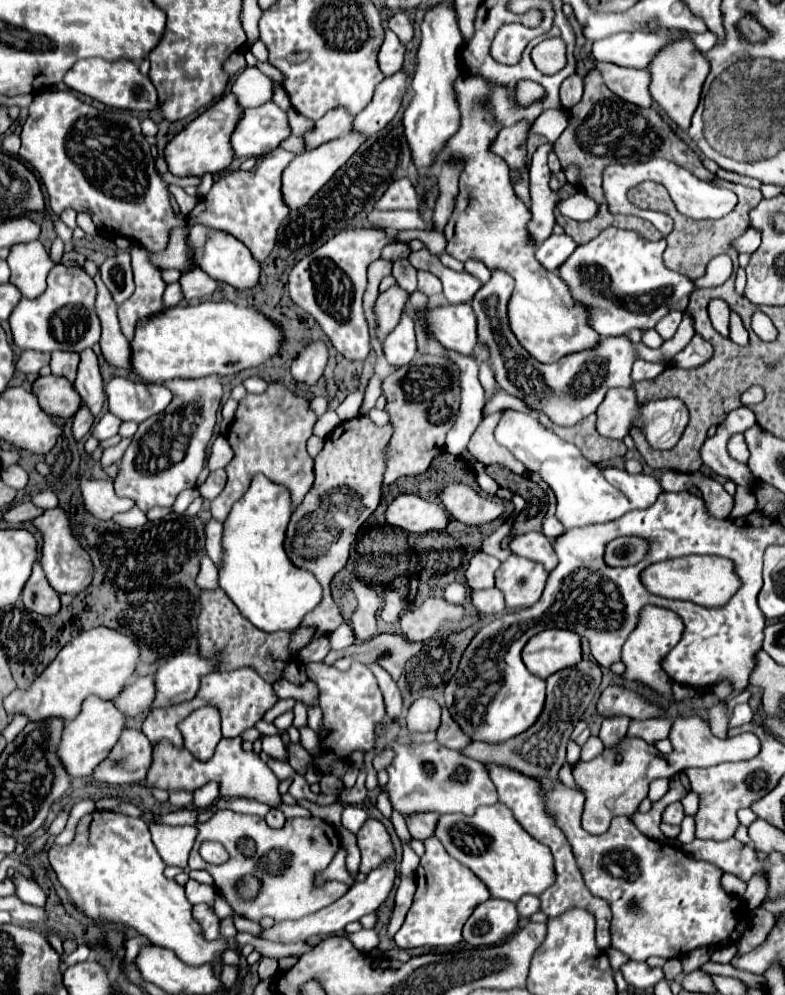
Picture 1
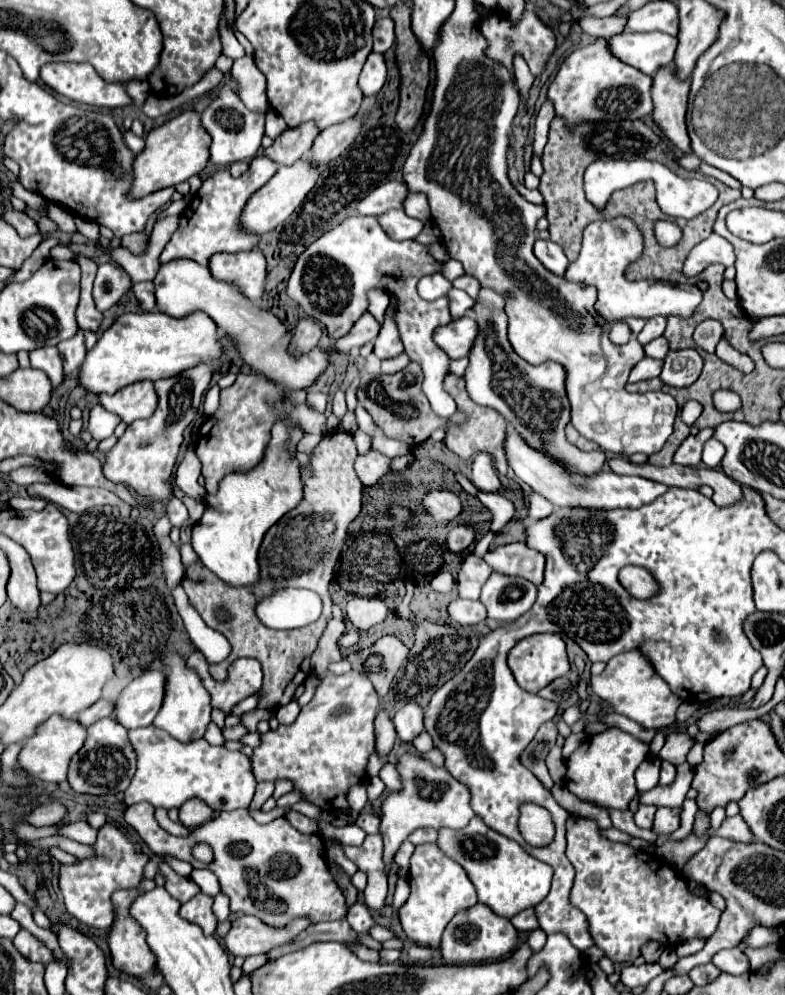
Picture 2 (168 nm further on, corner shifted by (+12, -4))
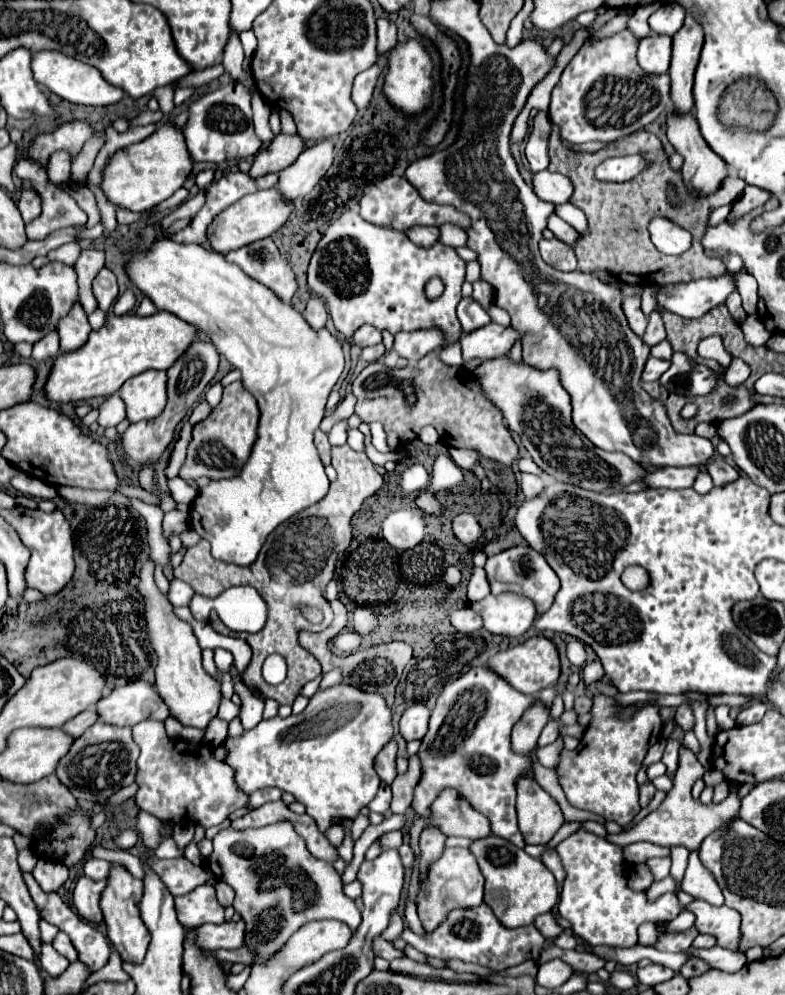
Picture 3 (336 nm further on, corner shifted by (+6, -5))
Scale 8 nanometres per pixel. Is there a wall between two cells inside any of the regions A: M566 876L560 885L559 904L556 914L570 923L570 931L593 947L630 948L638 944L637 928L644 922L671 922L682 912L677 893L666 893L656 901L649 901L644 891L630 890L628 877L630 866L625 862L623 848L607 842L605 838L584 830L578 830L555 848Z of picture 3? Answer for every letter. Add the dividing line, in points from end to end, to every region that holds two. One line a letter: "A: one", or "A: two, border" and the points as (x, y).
A: one

